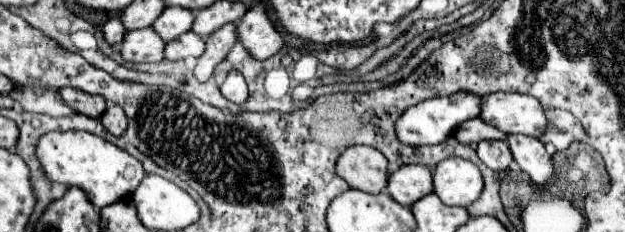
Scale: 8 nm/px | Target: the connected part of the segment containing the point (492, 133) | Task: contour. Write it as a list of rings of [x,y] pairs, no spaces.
[[[469,119],[465,121],[453,135],[459,143],[467,143],[467,145],[475,145],[483,139],[505,139],[507,135],[503,135],[501,131],[493,129],[491,125],[485,125],[481,119]]]

